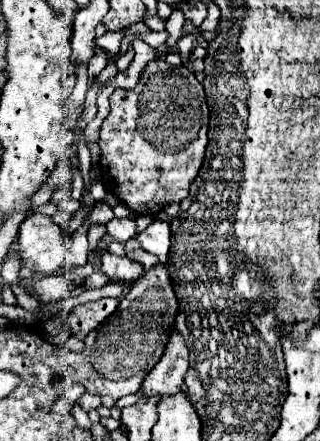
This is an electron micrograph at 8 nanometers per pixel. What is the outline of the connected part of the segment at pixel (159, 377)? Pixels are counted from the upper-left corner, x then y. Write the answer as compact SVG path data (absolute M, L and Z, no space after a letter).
M173 330L171 342L167 344L163 358L143 380L143 386L141 386L143 396L159 394L163 398L163 396L171 396L171 394L181 392L187 368L189 368L187 346L181 340L181 336L177 334L177 330Z

